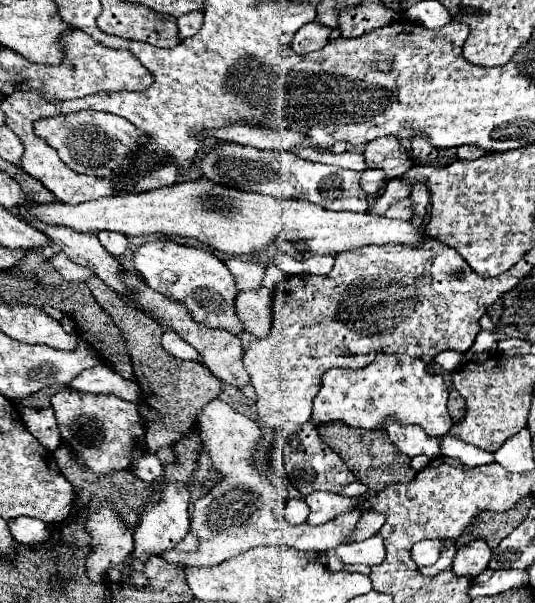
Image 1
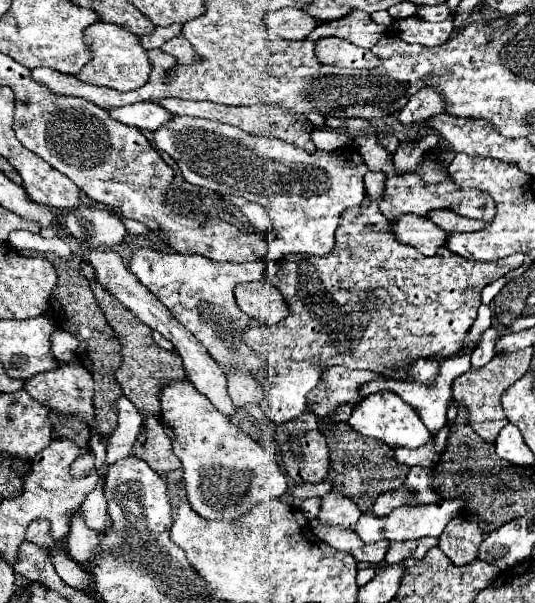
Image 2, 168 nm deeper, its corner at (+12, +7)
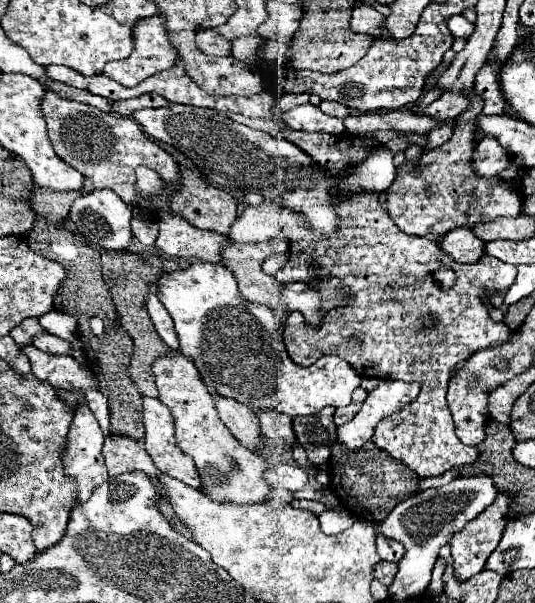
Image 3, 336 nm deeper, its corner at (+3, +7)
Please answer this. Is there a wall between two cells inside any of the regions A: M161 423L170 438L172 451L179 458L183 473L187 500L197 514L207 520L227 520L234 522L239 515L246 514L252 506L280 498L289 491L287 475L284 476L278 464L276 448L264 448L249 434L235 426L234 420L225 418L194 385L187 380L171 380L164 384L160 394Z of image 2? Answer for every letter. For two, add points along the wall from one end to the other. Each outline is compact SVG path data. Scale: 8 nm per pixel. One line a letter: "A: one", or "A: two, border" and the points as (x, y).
A: one

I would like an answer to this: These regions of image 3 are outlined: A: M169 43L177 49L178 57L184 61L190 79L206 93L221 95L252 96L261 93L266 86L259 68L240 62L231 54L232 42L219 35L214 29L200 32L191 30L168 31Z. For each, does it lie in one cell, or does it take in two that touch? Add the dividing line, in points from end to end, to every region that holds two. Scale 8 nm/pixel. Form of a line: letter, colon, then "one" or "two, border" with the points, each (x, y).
A: two, border (196, 32), (195, 44), (200, 51), (215, 56), (230, 55)

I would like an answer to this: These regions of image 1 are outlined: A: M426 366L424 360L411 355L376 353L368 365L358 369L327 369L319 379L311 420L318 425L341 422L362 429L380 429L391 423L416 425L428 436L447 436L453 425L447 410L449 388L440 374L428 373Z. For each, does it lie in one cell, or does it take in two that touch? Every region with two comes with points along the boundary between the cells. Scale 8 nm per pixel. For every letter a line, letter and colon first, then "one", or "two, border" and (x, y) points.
A: one

